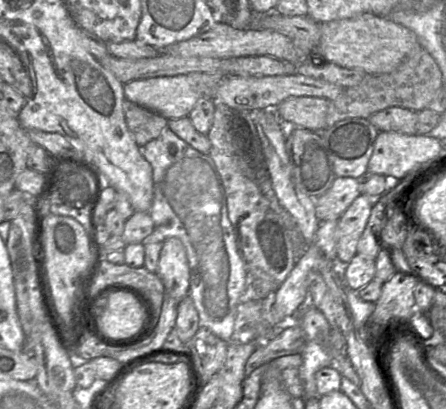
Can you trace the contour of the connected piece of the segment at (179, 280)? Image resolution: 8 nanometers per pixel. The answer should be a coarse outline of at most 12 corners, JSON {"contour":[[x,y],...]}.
{"contour":[[166,238],[157,274],[177,302],[189,295],[183,243]]}

